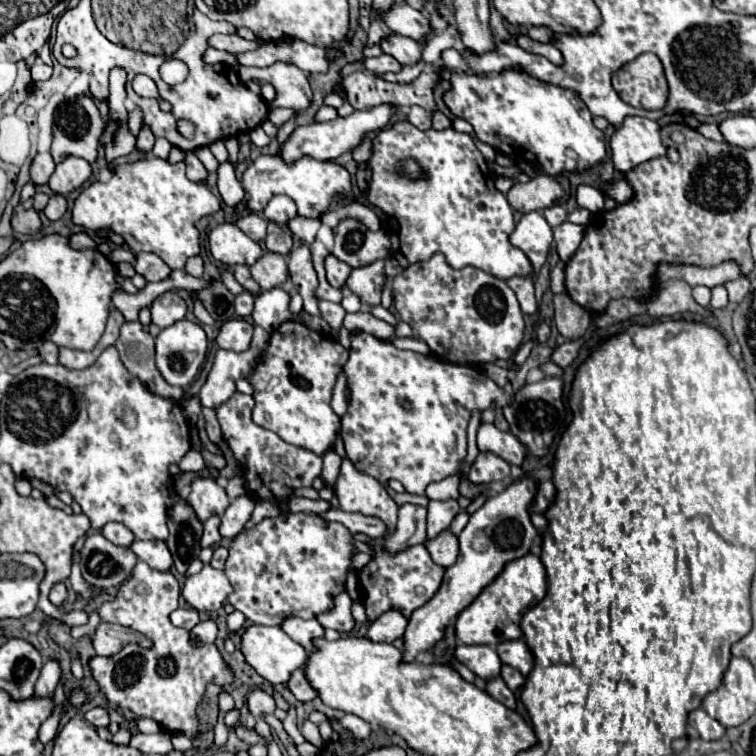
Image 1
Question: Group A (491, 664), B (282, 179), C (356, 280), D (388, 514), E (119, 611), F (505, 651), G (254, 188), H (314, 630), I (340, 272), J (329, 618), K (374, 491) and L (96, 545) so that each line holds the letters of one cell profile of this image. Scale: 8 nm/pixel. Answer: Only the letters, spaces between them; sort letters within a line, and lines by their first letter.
A
B G
C
D K
E
F
H
I
J
L

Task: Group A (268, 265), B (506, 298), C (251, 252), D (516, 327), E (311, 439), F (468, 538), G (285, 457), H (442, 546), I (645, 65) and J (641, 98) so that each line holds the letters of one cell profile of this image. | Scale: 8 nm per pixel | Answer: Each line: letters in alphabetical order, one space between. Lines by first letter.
A
B D
C
E
F
G
H
I J

